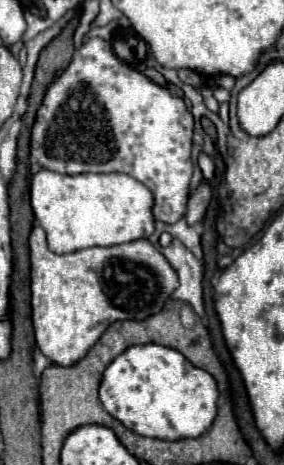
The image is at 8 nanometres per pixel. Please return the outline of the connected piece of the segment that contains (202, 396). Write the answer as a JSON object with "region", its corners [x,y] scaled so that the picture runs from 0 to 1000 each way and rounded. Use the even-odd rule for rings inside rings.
{"region":[[[472,740],[366,796],[352,860],[387,895],[479,933],[648,946],[725,933],[768,895],[768,826],[746,804],[676,787],[648,761],[563,740]]]}

